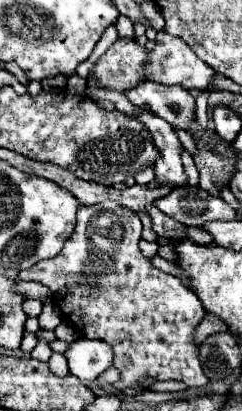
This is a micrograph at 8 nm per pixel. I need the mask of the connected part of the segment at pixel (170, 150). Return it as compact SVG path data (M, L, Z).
M139 113L139 115L131 115L135 119L139 119L149 133L153 135L153 141L161 153L161 159L155 163L155 179L159 183L175 183L175 185L187 185L187 175L183 171L181 165L181 143L173 131L173 127L153 115L153 113Z

